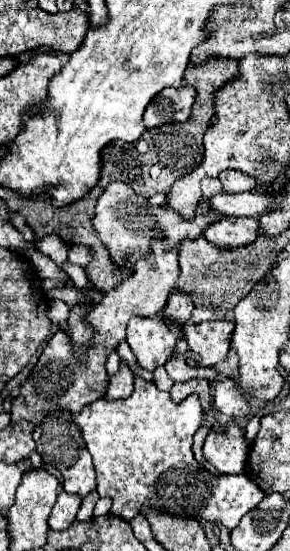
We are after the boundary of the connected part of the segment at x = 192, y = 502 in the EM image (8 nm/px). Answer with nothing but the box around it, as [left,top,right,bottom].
[74,376,264,530]

